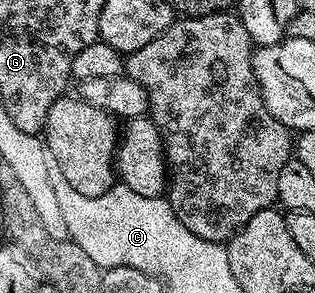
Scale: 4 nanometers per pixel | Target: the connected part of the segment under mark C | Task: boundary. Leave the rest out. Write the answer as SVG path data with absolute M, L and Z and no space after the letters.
M59 176L53 181L53 196L57 196L57 208L61 208L61 216L65 220L66 237L82 248L98 267L112 270L118 266L128 266L149 271L152 267L159 266L159 250L171 250L171 246L187 246L187 242L191 242L191 238L183 234L185 224L175 226L177 216L172 212L166 197L161 196L157 202L147 202L149 196L130 192L115 193L102 194L99 202L87 202L89 196L72 190L69 180Z

